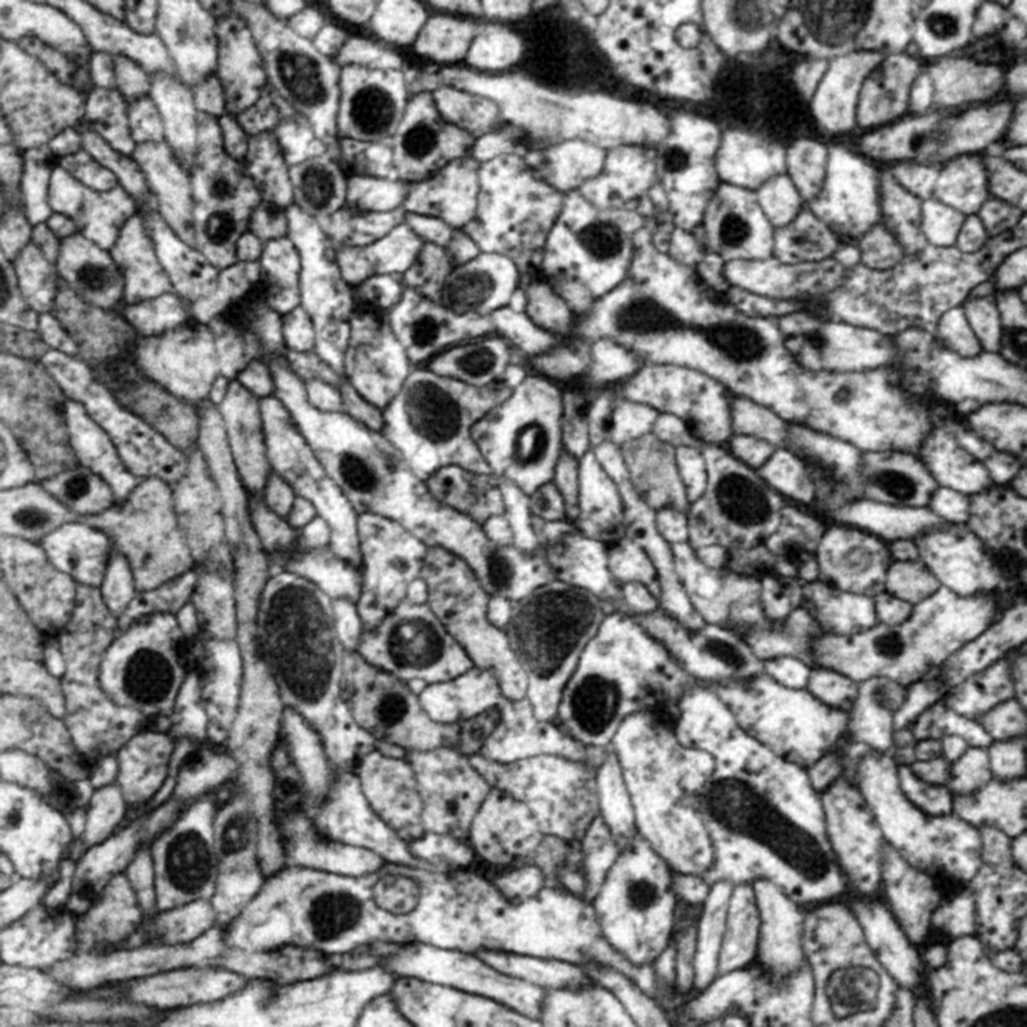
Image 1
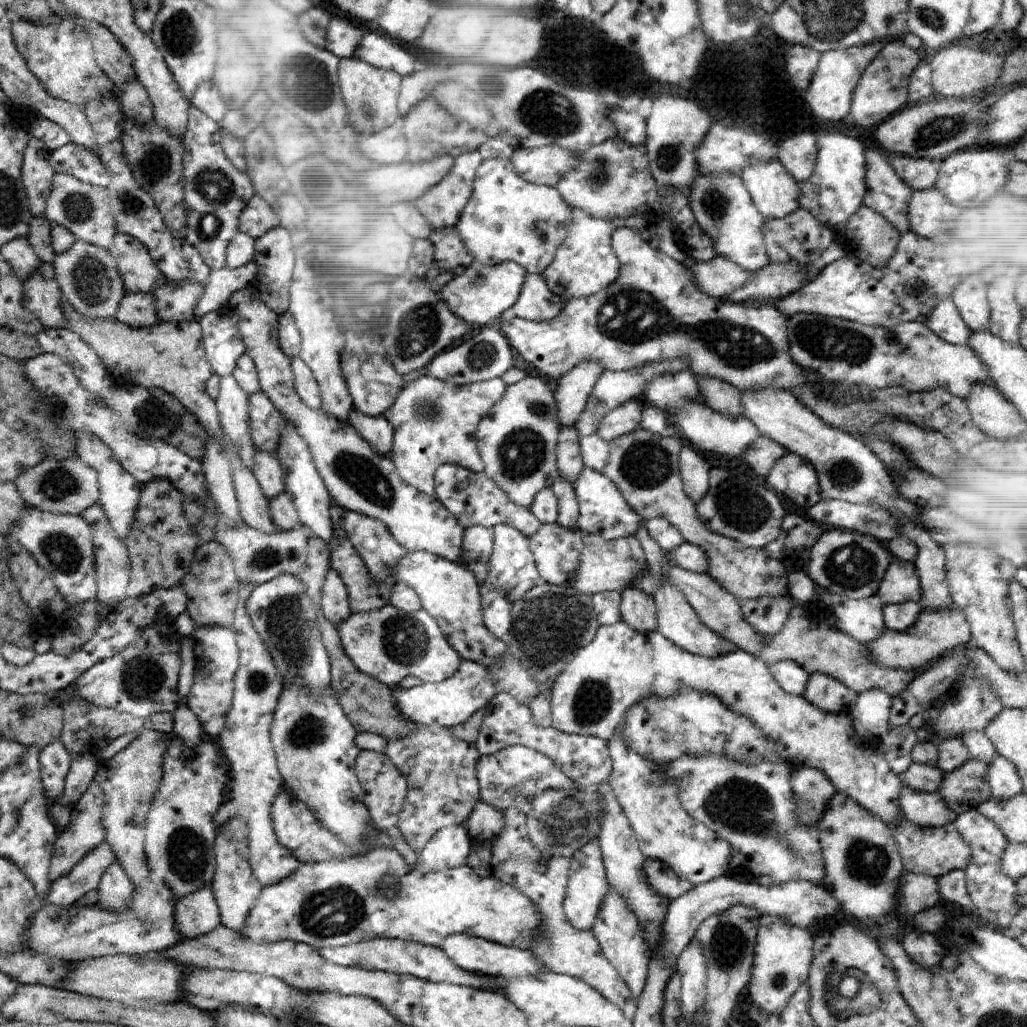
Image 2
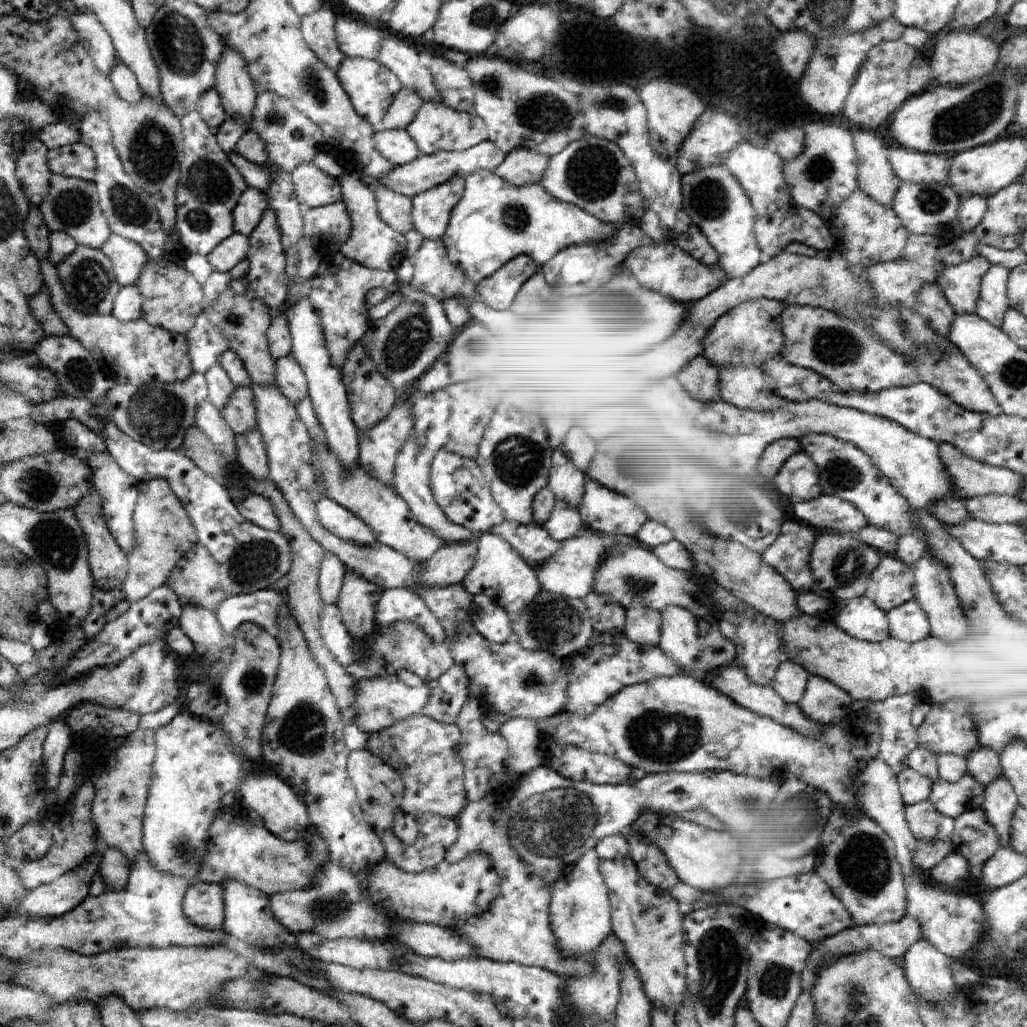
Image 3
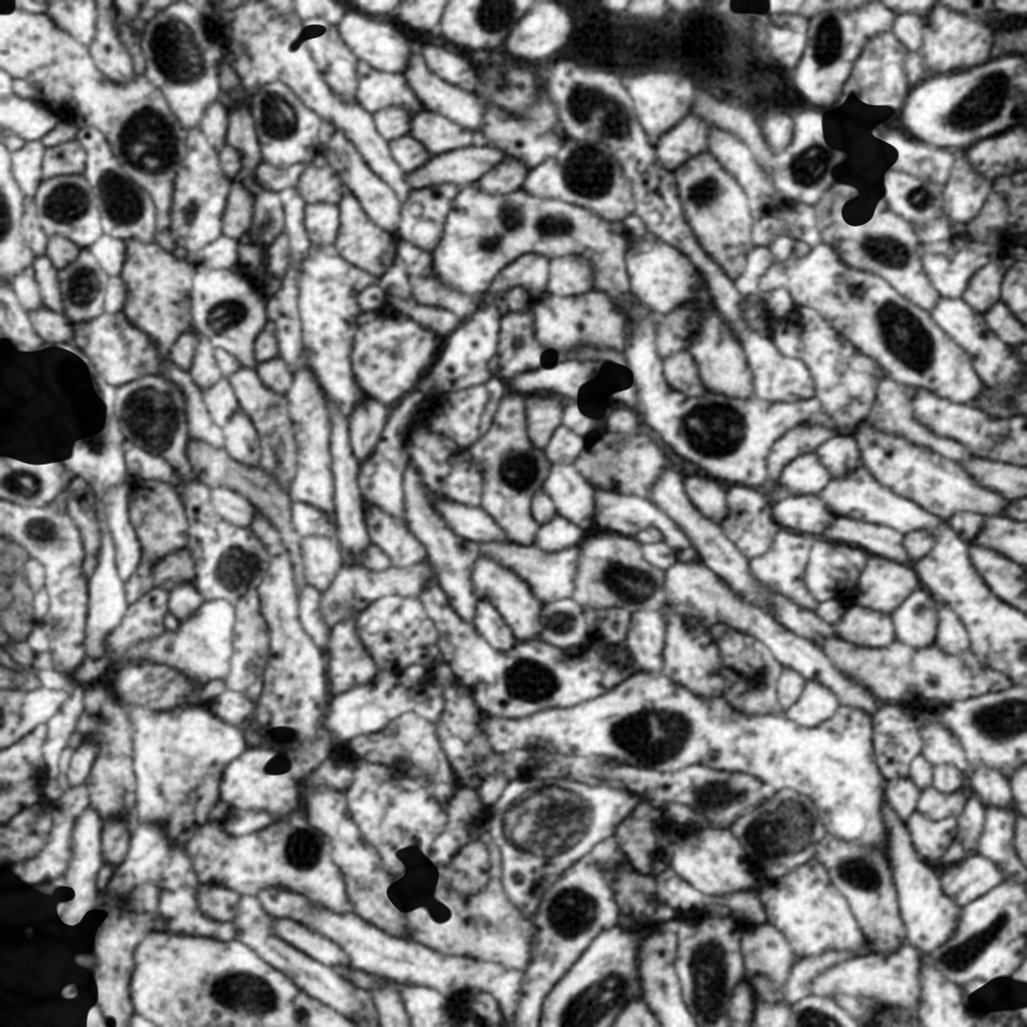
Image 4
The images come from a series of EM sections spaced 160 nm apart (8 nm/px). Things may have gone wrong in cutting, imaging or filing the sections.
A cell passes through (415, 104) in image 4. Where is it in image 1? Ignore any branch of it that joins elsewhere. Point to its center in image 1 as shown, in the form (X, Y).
(374, 100)

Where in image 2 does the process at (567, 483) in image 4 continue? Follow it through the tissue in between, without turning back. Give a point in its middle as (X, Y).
(570, 462)

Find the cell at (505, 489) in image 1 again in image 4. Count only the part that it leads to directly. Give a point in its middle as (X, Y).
(521, 608)

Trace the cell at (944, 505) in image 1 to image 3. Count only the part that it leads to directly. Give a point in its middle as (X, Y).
(995, 509)

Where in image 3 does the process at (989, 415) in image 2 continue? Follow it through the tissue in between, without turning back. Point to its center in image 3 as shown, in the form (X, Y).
(827, 281)

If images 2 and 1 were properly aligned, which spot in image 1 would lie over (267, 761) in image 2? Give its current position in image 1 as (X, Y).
(267, 761)

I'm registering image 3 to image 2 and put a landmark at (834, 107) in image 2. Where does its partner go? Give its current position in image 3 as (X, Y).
(834, 107)

